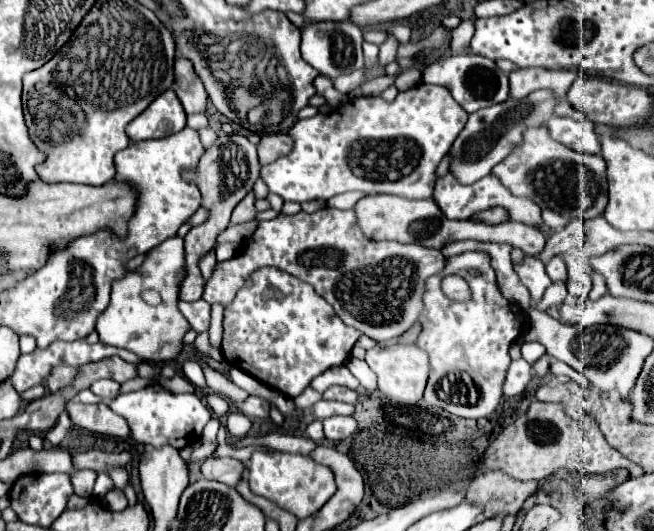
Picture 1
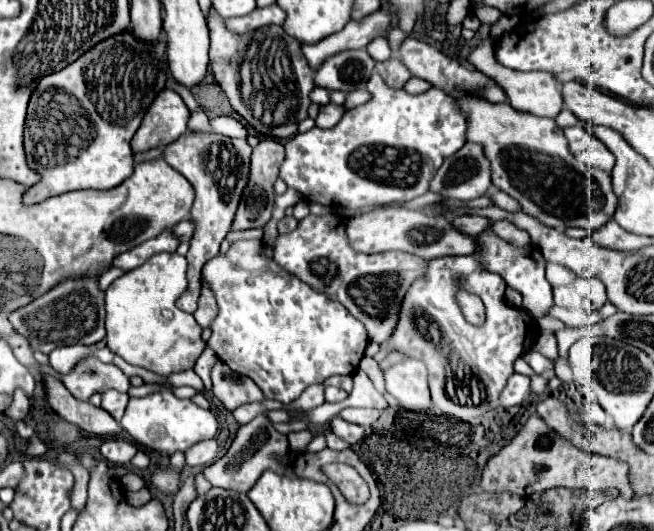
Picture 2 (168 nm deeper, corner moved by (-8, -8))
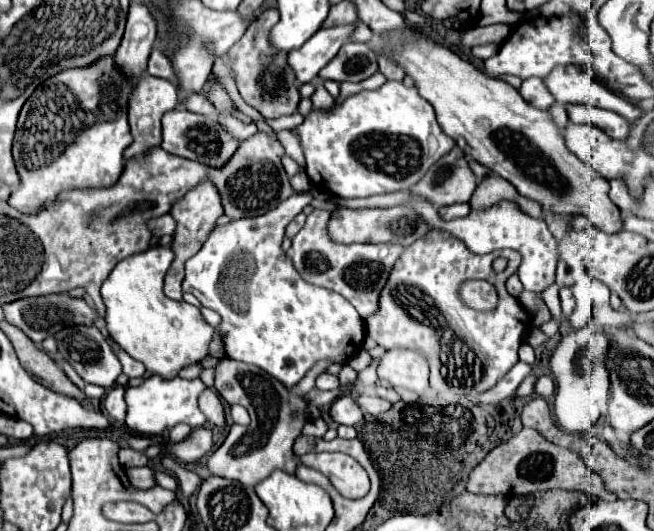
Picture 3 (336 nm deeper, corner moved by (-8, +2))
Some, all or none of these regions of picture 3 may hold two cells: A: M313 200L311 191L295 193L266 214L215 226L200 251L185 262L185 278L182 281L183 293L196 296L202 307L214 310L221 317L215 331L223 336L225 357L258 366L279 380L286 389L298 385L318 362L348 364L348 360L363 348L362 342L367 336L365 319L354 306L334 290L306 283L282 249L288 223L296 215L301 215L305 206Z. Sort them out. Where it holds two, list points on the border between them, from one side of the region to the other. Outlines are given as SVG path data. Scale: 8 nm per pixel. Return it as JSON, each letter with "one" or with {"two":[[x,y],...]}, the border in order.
{"A":"one"}

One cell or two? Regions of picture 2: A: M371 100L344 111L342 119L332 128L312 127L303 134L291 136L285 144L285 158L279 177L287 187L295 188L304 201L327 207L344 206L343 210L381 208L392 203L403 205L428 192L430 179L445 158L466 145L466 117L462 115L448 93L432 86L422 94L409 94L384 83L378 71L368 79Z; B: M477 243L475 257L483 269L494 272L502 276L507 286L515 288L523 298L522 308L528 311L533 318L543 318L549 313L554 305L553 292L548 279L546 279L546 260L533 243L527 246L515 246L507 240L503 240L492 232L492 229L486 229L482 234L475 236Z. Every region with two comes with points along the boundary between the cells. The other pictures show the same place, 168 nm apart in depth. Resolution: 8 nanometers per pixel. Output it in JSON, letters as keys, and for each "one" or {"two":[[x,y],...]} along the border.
{"A":"one","B":"one"}

